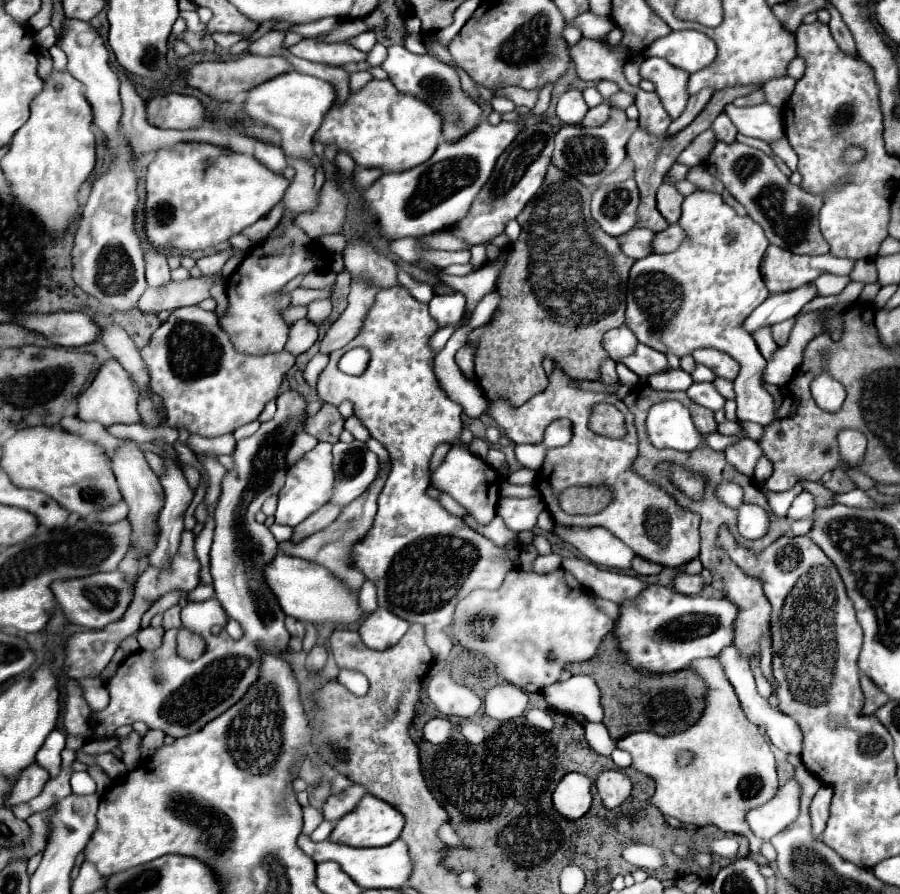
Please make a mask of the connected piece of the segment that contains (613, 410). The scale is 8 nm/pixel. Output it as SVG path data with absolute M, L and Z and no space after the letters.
M596 404L592 418L590 418L590 426L594 432L604 434L604 436L624 436L624 418L620 414L620 410L612 404Z

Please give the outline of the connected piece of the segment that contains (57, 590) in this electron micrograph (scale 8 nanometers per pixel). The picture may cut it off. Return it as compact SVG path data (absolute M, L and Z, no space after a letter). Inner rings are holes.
M100 572L100 574L90 574L84 578L68 578L68 580L54 580L52 582L52 592L60 608L64 610L66 618L76 624L84 626L90 630L100 630L106 624L114 622L124 614L124 610L130 604L130 588L124 582L124 576L120 572Z

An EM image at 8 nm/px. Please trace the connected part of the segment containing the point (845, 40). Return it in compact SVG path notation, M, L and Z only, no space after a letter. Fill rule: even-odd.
M830 6L828 10L830 10L830 14L832 14L832 20L830 20L830 24L828 24L828 26L830 26L832 38L836 40L838 48L840 48L842 52L850 54L850 56L856 56L858 52L856 52L856 44L854 44L852 32L850 32L850 30L848 30L848 26L844 24L844 20L842 20L840 12L838 12L834 6Z

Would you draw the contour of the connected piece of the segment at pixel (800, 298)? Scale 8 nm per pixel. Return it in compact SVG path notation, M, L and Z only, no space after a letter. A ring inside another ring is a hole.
M808 284L800 290L792 290L792 294L776 294L768 296L758 308L752 310L752 314L744 320L744 330L748 334L754 334L766 326L774 326L778 322L784 322L788 318L794 318L804 304L808 304L816 296L816 286Z

